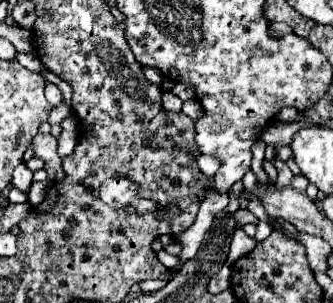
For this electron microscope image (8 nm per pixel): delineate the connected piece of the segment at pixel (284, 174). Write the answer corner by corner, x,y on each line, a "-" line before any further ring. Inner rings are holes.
274,158
272,160
272,164
276,166
276,170
278,170
278,180
276,180
276,186
288,186
290,184
290,180
294,178
294,174
290,172
290,168
288,168
288,164
286,162
282,162
280,158

